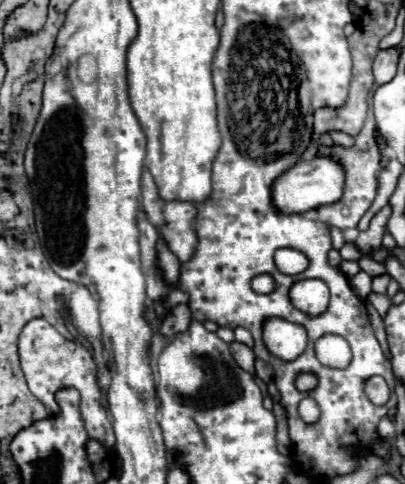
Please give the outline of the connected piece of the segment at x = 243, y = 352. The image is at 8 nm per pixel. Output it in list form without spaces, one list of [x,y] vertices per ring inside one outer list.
[[[230,343],[230,353],[234,357],[234,361],[248,373],[254,373],[254,351],[250,347],[246,347],[244,343]]]

